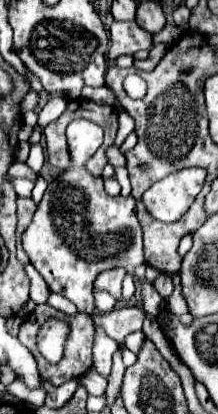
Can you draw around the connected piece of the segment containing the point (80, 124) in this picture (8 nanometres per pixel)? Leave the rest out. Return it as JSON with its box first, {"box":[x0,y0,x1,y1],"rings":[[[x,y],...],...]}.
{"box":[22,121,164,315],"rings":[[[74,121],[66,129],[66,137],[72,165],[48,185],[32,223],[22,233],[24,251],[36,271],[44,277],[50,291],[70,299],[82,313],[92,315],[96,309],[92,285],[98,273],[112,267],[124,267],[134,277],[142,279],[144,311],[158,315],[164,307],[164,299],[144,281],[146,259],[142,251],[142,227],[136,219],[136,201],[122,195],[110,197],[104,191],[104,181],[84,169],[84,163],[103,143],[102,127],[90,121]]]}

